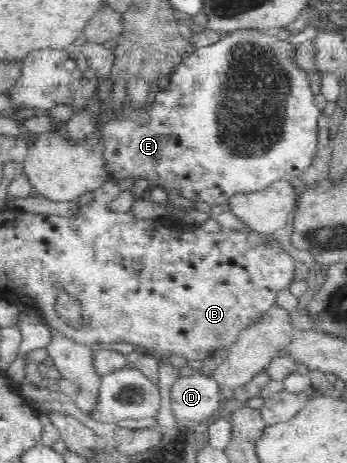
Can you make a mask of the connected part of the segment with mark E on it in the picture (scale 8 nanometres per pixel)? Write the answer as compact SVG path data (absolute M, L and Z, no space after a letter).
M238 29L235 31L232 31L231 33L221 35L220 40L218 42L213 42L212 44L209 44L208 46L201 46L200 48L194 47L193 52L191 52L189 55L185 54L183 56L182 62L179 62L174 67L174 72L172 72L172 76L170 76L170 86L166 87L164 90L157 93L156 99L148 101L141 110L132 111L129 107L128 99L126 100L126 110L125 114L114 116L116 112L113 112L112 120L109 123L106 123L105 126L102 126L102 128L97 129L96 133L99 137L102 137L101 139L101 146L104 148L104 160L107 166L107 171L111 173L111 180L112 181L120 181L122 179L128 179L128 178L142 178L144 180L147 180L150 182L150 186L159 186L160 188L164 188L163 190L174 190L176 194L180 194L182 198L186 198L186 200L195 200L195 202L206 202L207 205L210 205L212 207L213 205L225 205L228 203L228 200L230 197L234 196L238 193L249 193L254 191L262 190L264 187L267 187L268 185L271 185L274 181L279 181L280 179L284 179L286 181L292 181L295 179L300 179L301 174L312 164L312 159L315 157L317 152L317 144L318 144L318 119L323 114L320 110L318 110L318 106L314 104L314 95L311 92L310 88L310 82L309 82L309 76L308 72L304 71L302 67L298 67L296 63L294 63L294 45L292 43L288 42L284 39L279 39L277 35L274 33L274 31L261 31L258 29Z

